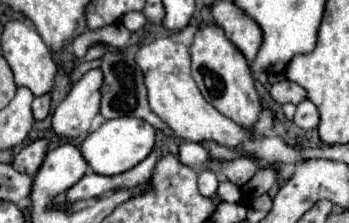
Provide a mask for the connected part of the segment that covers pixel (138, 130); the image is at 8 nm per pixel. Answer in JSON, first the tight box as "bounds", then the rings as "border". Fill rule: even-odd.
{"bounds":[80,116,156,176],"border":[[[122,116],[122,118],[106,120],[98,130],[90,132],[86,140],[80,144],[80,150],[96,174],[114,176],[140,164],[152,152],[154,144],[156,144],[156,130],[146,120]]]}

